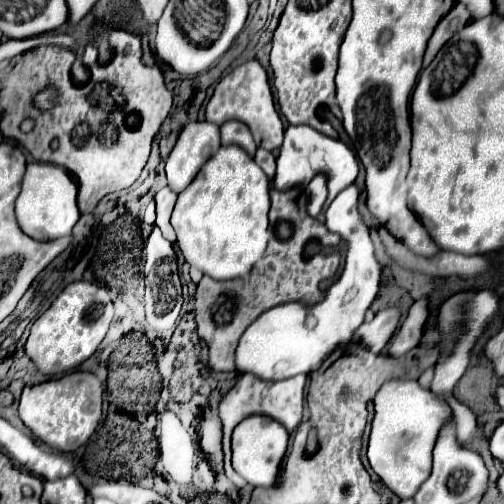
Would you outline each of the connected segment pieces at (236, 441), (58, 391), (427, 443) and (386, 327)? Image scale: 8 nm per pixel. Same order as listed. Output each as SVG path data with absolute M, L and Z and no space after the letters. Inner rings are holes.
M250 416L242 420L232 434L232 466L234 470L256 488L270 488L278 480L280 462L288 448L288 432L268 416Z
M72 372L58 380L48 380L36 386L26 386L20 398L20 418L30 432L44 444L60 450L74 452L84 446L102 418L102 382L92 372Z
M390 380L374 398L376 416L372 422L368 460L382 482L402 500L412 498L432 470L432 450L442 426L452 418L450 406L436 400L416 380Z
M386 308L380 310L372 322L364 322L352 336L354 342L360 342L368 350L374 350L378 354L394 334L396 326L400 320L400 310L398 308Z

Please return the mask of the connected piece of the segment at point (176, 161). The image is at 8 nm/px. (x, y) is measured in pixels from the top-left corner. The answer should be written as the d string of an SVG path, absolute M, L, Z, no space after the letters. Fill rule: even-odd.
M190 122L178 136L174 150L166 160L168 186L182 192L198 174L198 170L212 158L210 144L220 144L220 128L210 122Z

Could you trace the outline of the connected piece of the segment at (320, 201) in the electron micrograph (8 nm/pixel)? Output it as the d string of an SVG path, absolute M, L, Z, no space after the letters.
M320 174L320 176L316 176L316 178L308 184L308 198L310 198L310 202L308 202L308 214L310 214L312 218L316 218L316 216L322 212L324 202L326 202L326 196L328 196L326 178Z

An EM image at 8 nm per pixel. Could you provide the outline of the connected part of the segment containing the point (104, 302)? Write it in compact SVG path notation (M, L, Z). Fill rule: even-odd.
M84 280L72 282L60 292L52 306L32 324L30 336L26 340L26 354L42 374L54 376L70 372L96 352L96 348L108 332L112 316L114 306L106 286L98 286L94 282ZM56 332L68 332L68 336Z

